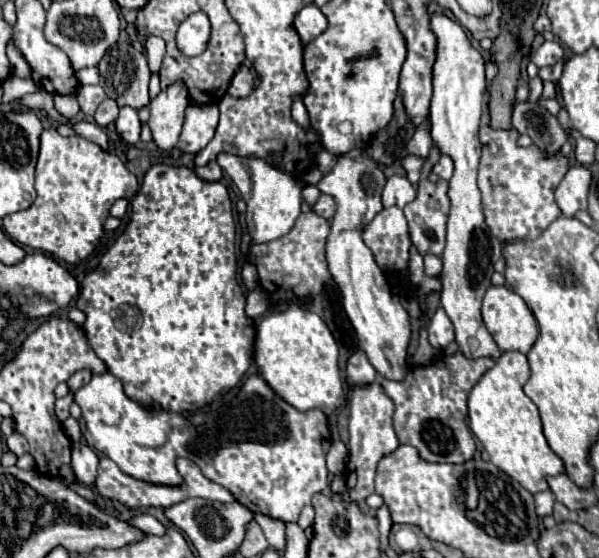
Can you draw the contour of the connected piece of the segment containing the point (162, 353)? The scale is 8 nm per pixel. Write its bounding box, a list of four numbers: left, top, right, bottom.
[77,165,255,413]

